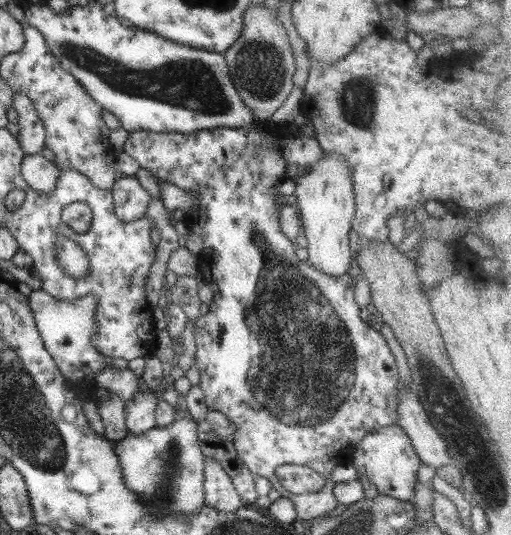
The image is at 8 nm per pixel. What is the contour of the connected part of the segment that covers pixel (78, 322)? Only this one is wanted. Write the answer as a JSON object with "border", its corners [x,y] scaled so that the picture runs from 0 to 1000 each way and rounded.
{"border":[[[80,540],[63,542],[53,553],[61,574],[70,617],[84,637],[96,665],[110,677],[110,686],[131,710],[135,725],[157,748],[184,748],[184,699],[205,686],[221,686],[213,667],[194,662],[180,645],[186,624],[184,572],[190,557],[182,548],[147,561],[110,559]]]}

